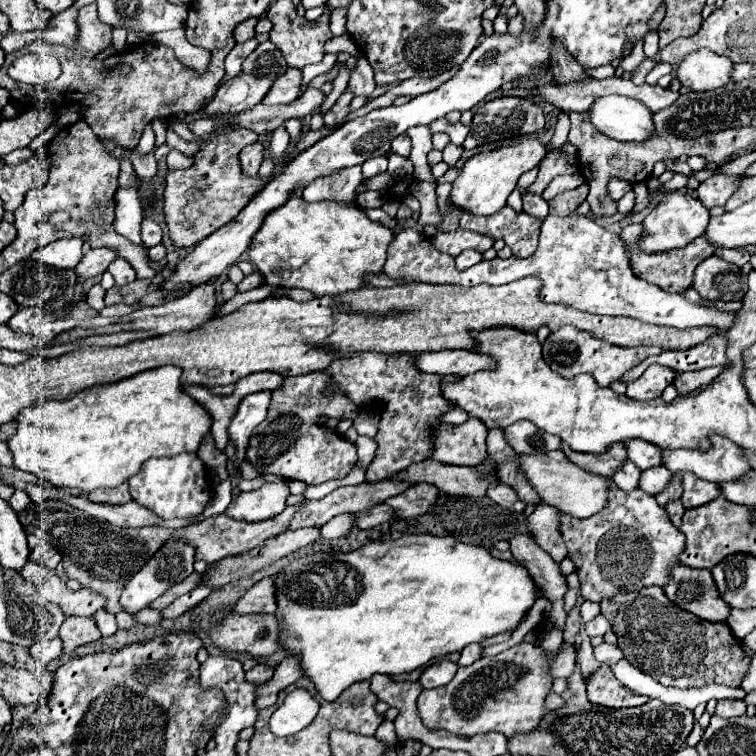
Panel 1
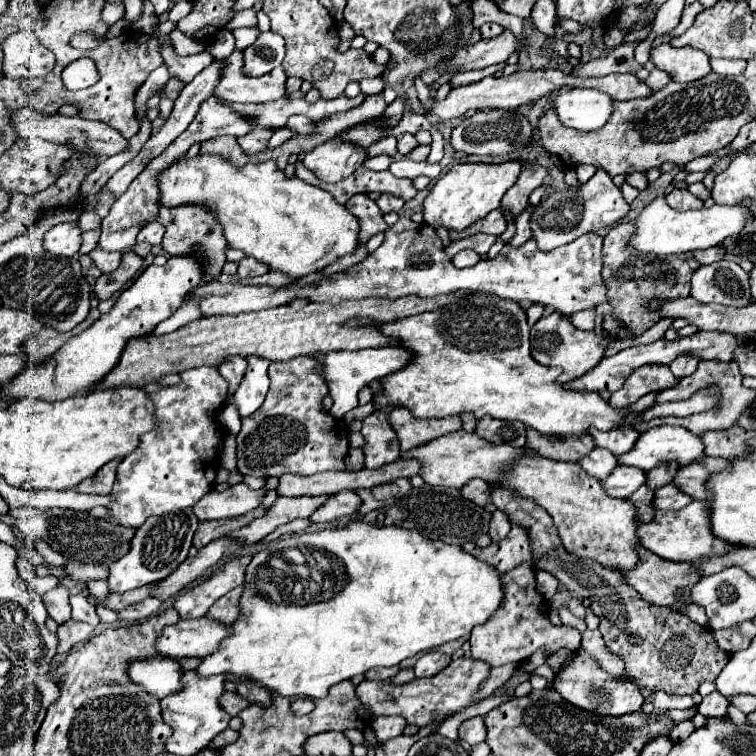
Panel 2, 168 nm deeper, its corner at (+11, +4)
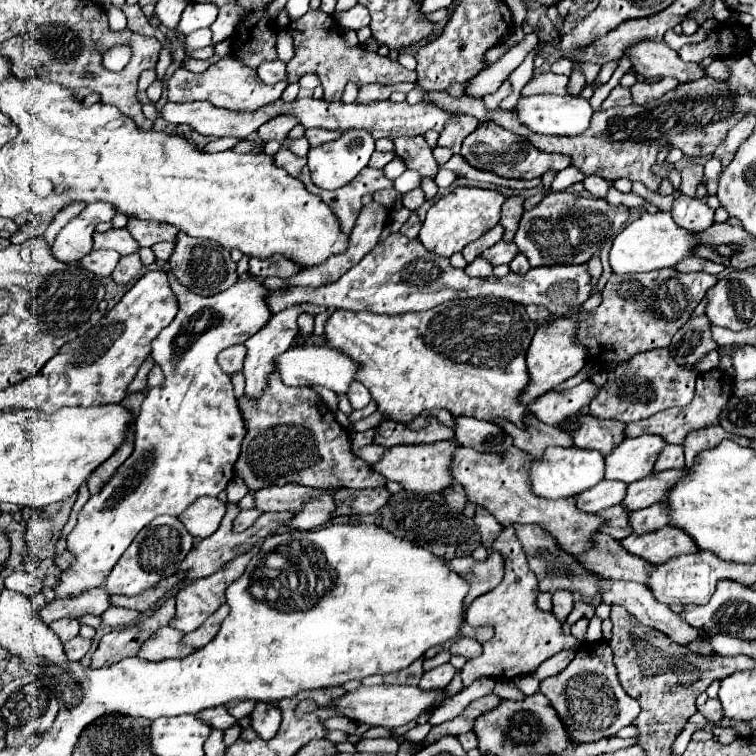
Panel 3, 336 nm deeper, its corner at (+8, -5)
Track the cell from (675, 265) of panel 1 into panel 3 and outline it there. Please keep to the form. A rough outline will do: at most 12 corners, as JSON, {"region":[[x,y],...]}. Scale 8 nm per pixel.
{"region":[[611,273],[577,313],[589,361],[669,347],[715,275]]}

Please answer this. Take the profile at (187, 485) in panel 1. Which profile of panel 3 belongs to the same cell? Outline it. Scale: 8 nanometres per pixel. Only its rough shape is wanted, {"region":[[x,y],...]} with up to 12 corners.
{"region":[[249,277],[179,313],[135,449],[81,509],[57,597],[99,587],[157,515],[233,479],[245,429],[217,353],[269,321]]}

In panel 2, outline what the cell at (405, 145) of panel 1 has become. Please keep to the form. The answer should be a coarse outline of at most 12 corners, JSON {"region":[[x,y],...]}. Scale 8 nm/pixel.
{"region":[[412,134],[398,136],[398,152],[410,154],[418,146]]}

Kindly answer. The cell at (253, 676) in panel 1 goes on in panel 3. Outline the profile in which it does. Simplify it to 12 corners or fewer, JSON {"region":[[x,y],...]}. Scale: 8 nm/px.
{"region":[[257,703],[251,727],[261,739],[275,737],[281,711]]}

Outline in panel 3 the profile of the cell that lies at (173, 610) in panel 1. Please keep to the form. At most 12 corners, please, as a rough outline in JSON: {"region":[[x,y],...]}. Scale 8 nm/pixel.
{"region":[[109,607],[101,619],[109,627],[125,627],[139,611]]}

